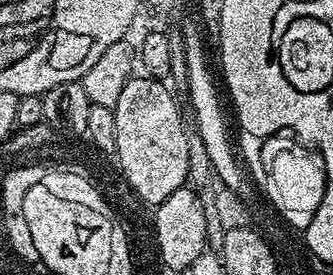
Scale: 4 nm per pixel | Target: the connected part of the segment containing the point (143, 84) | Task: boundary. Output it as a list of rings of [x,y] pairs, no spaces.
[[[133,76],[121,88],[121,97],[113,107],[117,124],[117,140],[115,141],[114,157],[119,158],[119,166],[127,177],[129,185],[143,202],[158,204],[165,196],[173,196],[186,183],[189,172],[189,130],[183,123],[180,103],[176,96],[162,81],[146,76]]]

